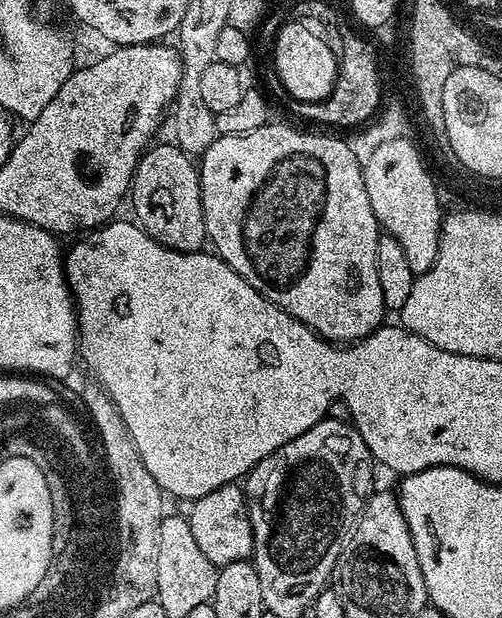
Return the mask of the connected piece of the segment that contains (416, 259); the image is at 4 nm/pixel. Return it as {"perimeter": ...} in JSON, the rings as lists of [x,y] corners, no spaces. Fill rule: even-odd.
{"perimeter":[[[388,142],[388,146],[380,146],[380,150],[376,150],[376,154],[362,166],[362,169],[366,196],[370,196],[370,208],[374,208],[374,216],[380,222],[381,231],[398,240],[398,244],[402,244],[413,275],[424,274],[432,267],[438,256],[436,198],[432,198],[432,186],[428,186],[428,178],[424,178],[424,170],[420,170],[420,162],[416,162],[416,154],[412,154],[412,146],[404,146],[404,142]]]}

